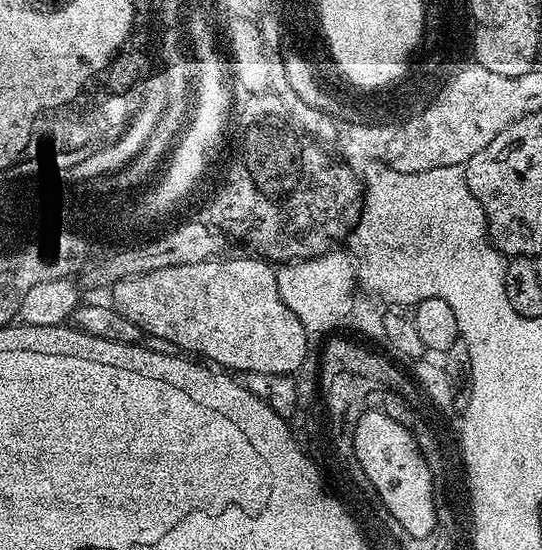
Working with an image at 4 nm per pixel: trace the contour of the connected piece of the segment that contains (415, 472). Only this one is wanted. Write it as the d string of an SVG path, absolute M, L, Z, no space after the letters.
M367 409L365 414L358 417L354 441L358 444L363 466L370 477L374 478L375 485L382 492L382 497L386 498L390 509L402 519L407 530L414 531L414 534L426 534L433 522L429 475L410 437L383 412Z

